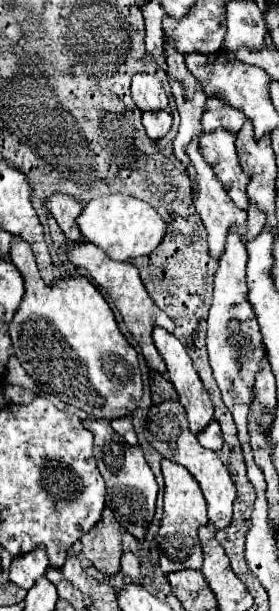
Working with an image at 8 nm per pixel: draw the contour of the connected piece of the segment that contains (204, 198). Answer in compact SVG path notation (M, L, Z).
M193 137L193 141L187 145L185 153L189 155L191 165L193 165L195 171L197 171L197 173L195 173L195 187L193 187L193 193L195 193L193 203L195 203L195 207L197 207L197 213L201 215L201 219L203 219L207 231L209 231L209 251L211 251L211 255L213 255L215 259L219 259L221 253L223 253L223 247L225 247L227 231L229 231L231 227L237 227L239 233L245 235L245 229L247 229L247 213L245 213L243 209L235 207L235 203L227 197L227 193L225 193L221 181L217 179L217 175L213 173L213 169L211 169L211 167L205 163L205 159L201 157L201 153L199 153L199 137Z

